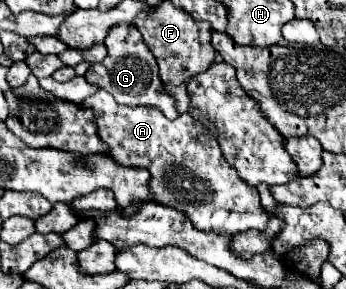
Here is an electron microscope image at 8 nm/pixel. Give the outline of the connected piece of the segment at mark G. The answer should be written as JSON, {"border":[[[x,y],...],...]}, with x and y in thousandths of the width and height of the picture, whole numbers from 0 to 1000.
{"border":[[[347,80],[341,93],[318,100],[318,121],[306,128],[301,156],[312,163],[312,190],[295,218],[272,218],[249,246],[249,280],[306,308],[341,356],[353,363],[439,363],[474,384],[480,405],[503,412],[514,405],[514,384],[503,370],[503,343],[491,343],[468,315],[468,280],[457,266],[457,225],[445,211],[445,190],[410,142],[405,107],[376,80]]]}

